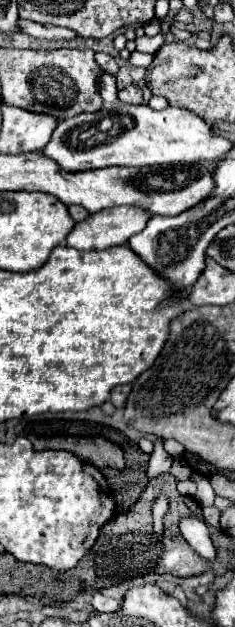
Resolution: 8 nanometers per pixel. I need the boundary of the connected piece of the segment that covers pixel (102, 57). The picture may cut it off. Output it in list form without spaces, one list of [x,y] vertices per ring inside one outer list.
[[[98,52],[98,54],[96,54],[96,62],[98,62],[98,66],[100,66],[104,72],[110,72],[112,76],[116,76],[116,72],[118,72],[118,64],[116,64],[116,60],[114,60],[110,54]]]

